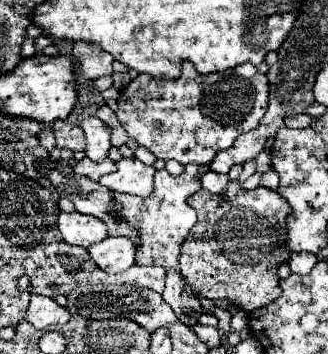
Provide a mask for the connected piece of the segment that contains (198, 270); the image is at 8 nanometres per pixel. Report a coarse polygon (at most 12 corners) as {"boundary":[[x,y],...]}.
{"boundary":[[262,186],[188,198],[178,258],[198,296],[246,314],[280,296],[286,200]]}

